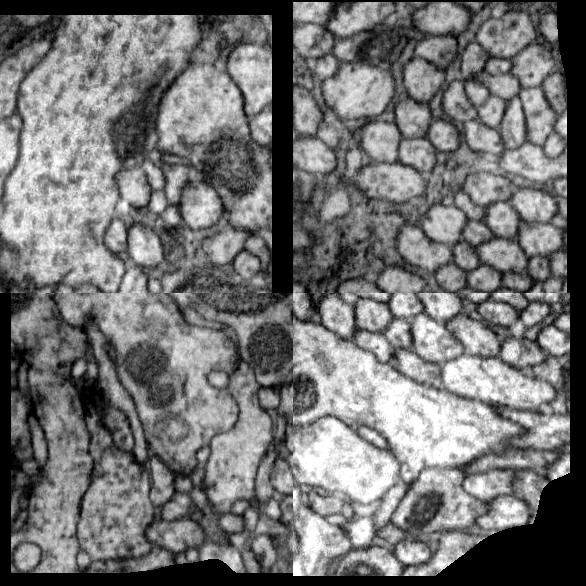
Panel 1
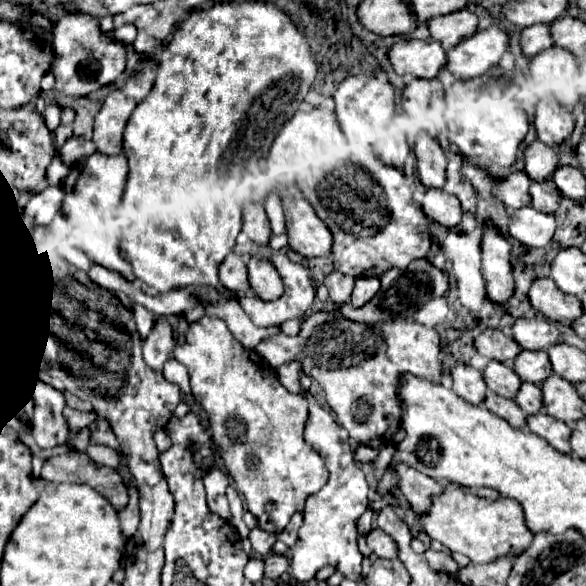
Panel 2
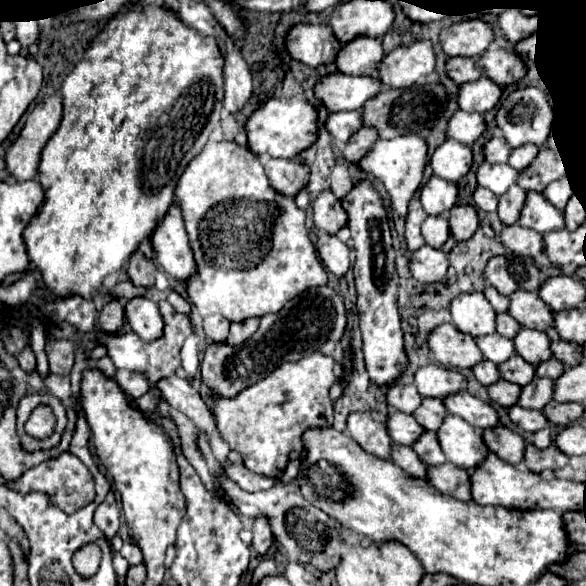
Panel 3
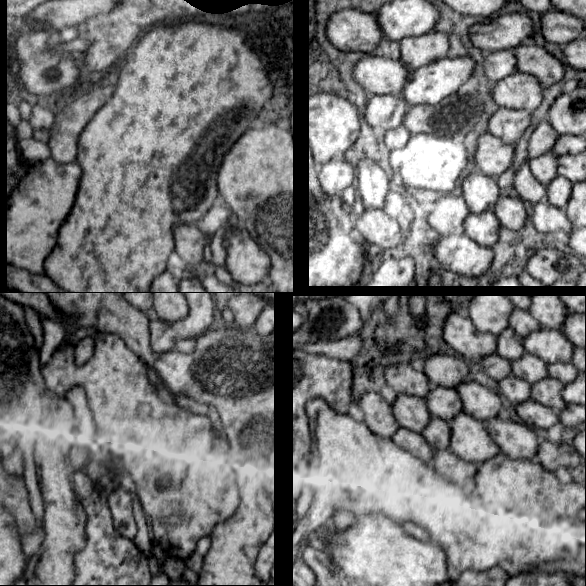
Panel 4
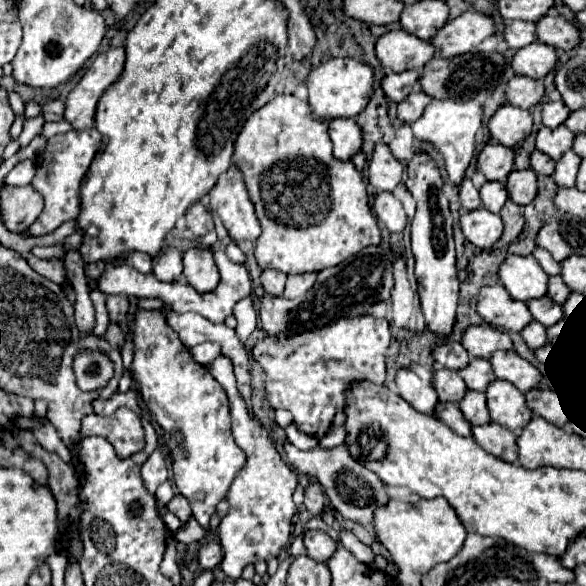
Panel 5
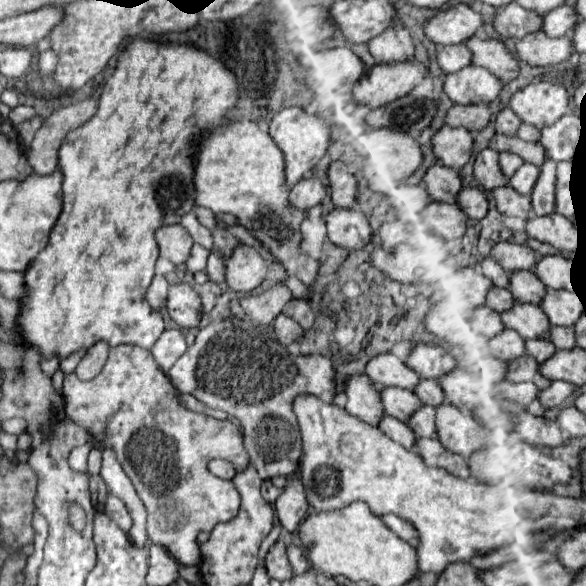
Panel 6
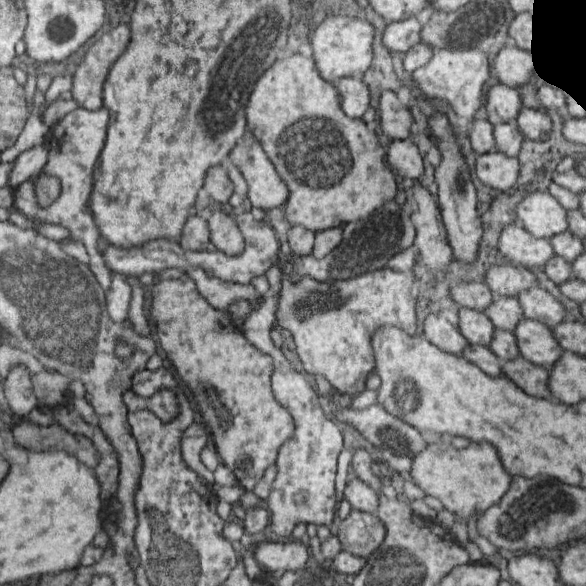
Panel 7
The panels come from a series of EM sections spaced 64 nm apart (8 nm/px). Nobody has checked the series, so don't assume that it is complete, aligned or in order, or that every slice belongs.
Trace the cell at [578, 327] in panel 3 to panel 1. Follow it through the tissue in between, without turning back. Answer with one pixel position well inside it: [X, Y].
[538, 240]

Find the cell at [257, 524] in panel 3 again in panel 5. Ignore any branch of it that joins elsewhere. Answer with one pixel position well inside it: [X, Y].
[314, 496]

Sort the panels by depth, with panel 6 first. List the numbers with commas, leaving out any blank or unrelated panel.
6, 1, 4, 2, 7, 5, 3

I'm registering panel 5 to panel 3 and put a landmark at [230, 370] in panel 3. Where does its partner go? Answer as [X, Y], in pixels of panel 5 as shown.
[285, 325]

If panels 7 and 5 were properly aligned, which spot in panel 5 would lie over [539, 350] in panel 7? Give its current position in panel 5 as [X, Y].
[503, 411]

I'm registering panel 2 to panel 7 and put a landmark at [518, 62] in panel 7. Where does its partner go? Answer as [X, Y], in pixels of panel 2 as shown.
[563, 119]

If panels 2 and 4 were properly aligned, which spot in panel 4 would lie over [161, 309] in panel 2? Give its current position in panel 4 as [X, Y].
[63, 323]

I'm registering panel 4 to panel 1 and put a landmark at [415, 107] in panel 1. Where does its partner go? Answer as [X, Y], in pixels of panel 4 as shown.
[477, 181]

